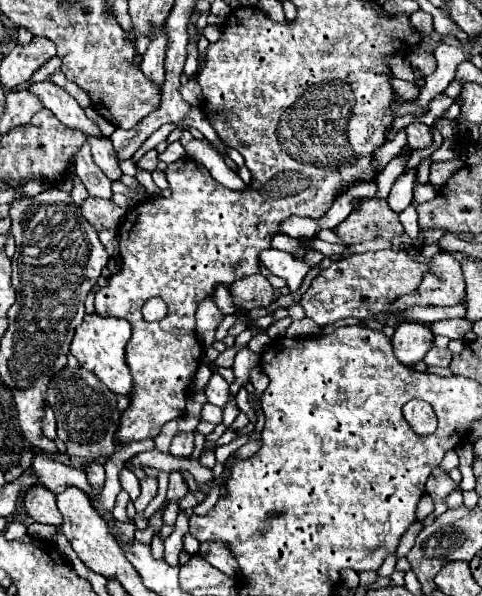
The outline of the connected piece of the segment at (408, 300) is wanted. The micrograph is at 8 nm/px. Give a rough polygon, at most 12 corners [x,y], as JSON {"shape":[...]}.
{"shape":[[437,254],[413,294],[385,314],[411,306],[455,306],[465,300],[461,264]]}

